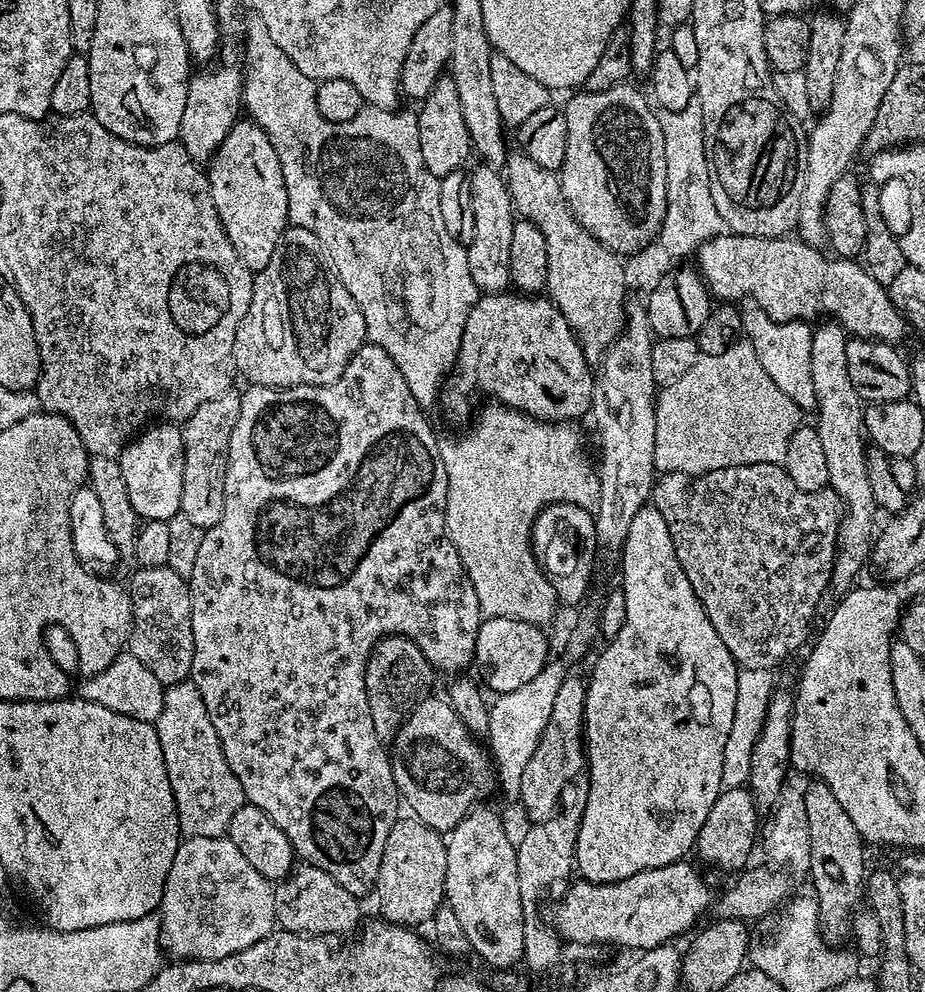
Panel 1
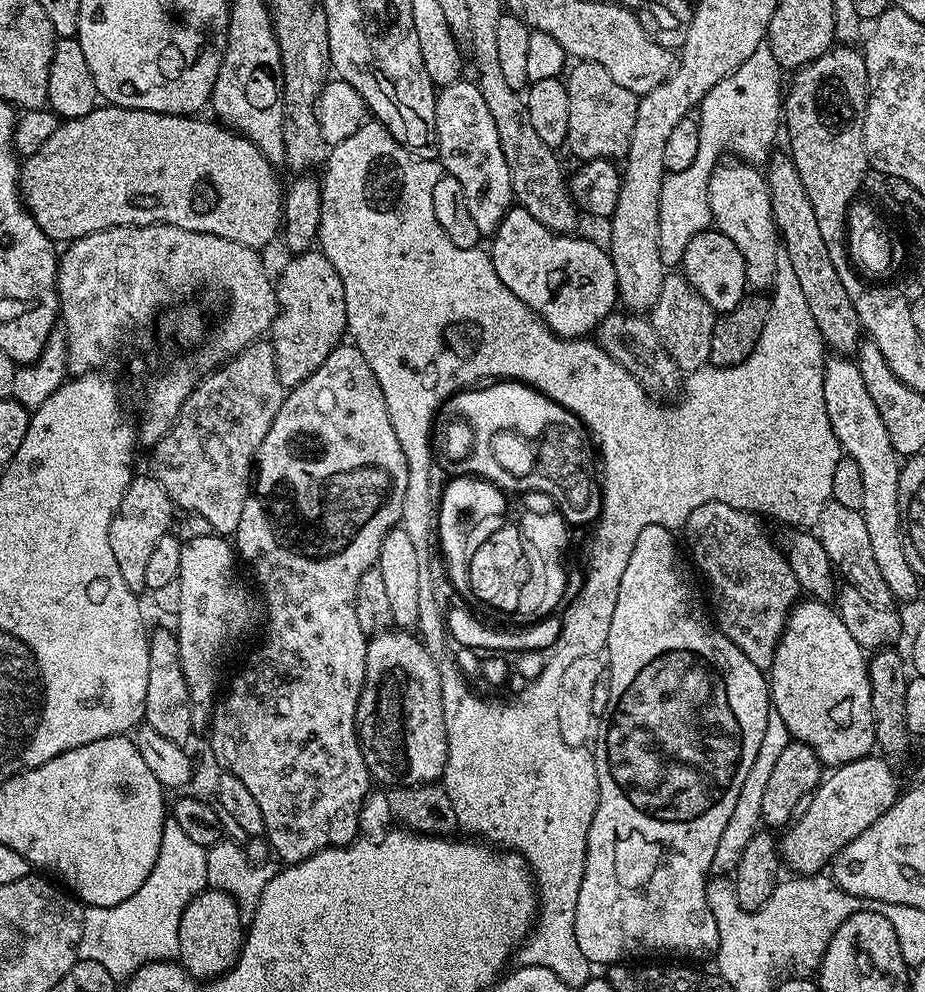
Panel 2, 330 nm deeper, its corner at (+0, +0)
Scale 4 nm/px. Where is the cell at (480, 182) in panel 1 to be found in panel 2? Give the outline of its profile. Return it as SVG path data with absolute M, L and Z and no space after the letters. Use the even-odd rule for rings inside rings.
M461 78L453 84L445 84L436 94L436 151L443 171L447 175L458 178L462 190L466 193L466 206L470 215L478 225L482 234L499 233L500 223L506 214L514 207L512 194L512 175L506 162L506 154L502 154L500 132L494 127L494 118L486 101L482 99L482 90L468 78Z

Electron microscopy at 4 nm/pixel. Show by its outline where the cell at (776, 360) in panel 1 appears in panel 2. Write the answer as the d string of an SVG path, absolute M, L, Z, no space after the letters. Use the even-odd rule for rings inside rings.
M721 162L716 165L708 187L710 214L714 221L715 231L726 234L734 246L742 253L746 262L746 278L749 289L771 289L776 273L778 250L782 247L780 233L772 217L770 194L765 173L759 167L747 162Z

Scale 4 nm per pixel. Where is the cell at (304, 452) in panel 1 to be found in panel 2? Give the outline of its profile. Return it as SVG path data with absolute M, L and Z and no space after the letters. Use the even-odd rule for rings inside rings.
M341 342L326 358L326 362L322 362L322 366L318 366L318 370L310 374L310 378L306 378L285 395L278 414L274 414L274 422L270 422L270 430L266 430L266 438L262 438L262 446L256 452L254 479L242 506L242 518L234 534L234 548L239 559L243 563L245 560L252 567L252 572L264 591L262 604L263 607L264 604L268 607L268 625L264 628L264 641L261 642L260 648L249 654L244 669L229 682L224 701L222 696L210 712L213 758L224 767L221 769L227 775L239 778L249 788L251 796L257 800L262 810L264 831L271 851L277 852L288 864L298 864L324 848L343 848L353 843L360 831L358 813L362 810L362 802L368 797L370 777L366 762L360 753L360 738L356 734L356 711L364 689L369 637L364 635L362 626L358 626L358 614L354 614L354 590L358 590L358 578L362 578L362 574L366 574L366 570L379 561L382 538L386 538L388 531L401 523L400 515L406 502L407 485L406 454L402 454L402 446L398 446L398 434L394 434L382 386L378 386L378 378L374 378L370 362L362 358L356 345Z

